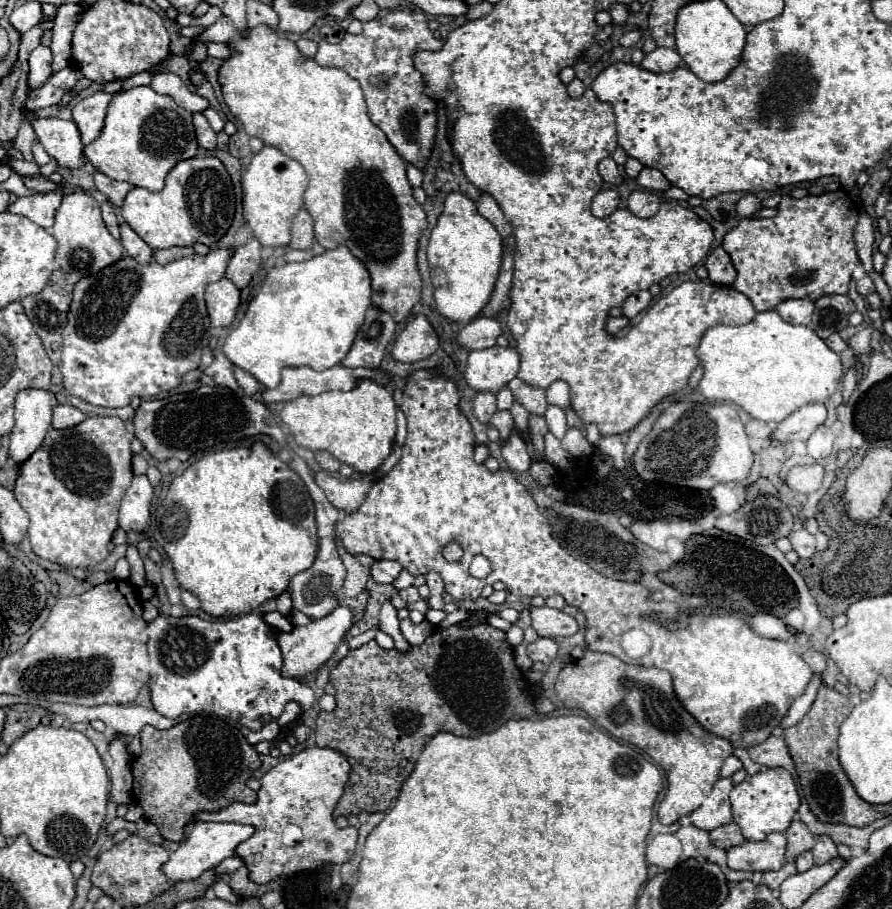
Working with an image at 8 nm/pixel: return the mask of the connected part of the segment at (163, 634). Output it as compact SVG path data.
M245 614L227 622L211 622L199 616L159 616L149 622L149 660L151 660L151 700L153 708L165 718L177 718L187 712L209 712L217 716L227 716L239 722L259 722L259 726L275 718L283 712L285 704L295 700L305 712L313 708L315 696L311 686L307 686L299 678L281 676L283 656L277 644L277 628L269 626L263 620L263 614Z

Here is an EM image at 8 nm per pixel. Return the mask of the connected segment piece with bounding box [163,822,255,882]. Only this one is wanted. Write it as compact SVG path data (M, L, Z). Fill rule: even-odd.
M197 822L193 830L187 834L187 838L179 844L179 848L169 856L169 860L163 864L163 872L171 882L179 880L195 880L199 878L205 870L215 868L221 864L225 858L235 854L235 848L251 838L255 832L253 826L249 824L235 824L235 822Z

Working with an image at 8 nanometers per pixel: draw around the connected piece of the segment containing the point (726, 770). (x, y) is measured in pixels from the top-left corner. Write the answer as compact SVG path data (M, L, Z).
M729 756L727 760L725 760L725 764L721 766L721 776L733 776L737 770L741 768L741 762L739 762L739 758L737 756Z

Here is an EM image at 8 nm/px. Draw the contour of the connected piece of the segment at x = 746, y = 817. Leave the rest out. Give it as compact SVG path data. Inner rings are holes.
M767 768L745 778L731 790L733 820L747 840L765 840L771 832L785 832L799 808L799 794L791 774L785 768Z

